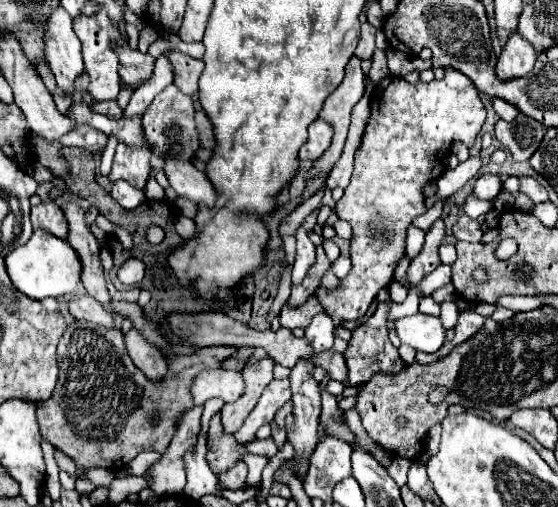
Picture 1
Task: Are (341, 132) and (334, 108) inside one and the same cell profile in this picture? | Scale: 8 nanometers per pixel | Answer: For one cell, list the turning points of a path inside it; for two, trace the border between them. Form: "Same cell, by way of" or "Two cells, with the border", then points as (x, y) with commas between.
Same cell, by way of (337, 120)

